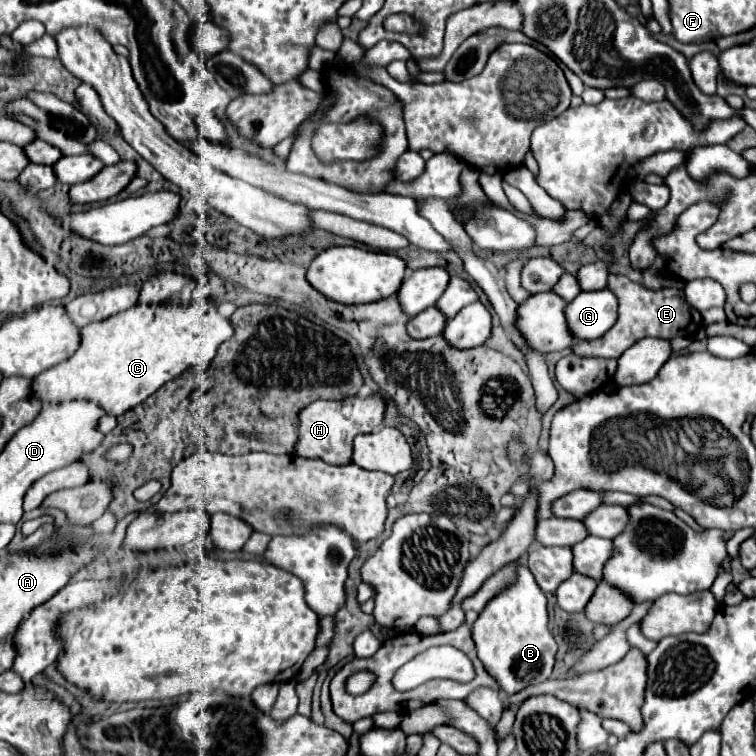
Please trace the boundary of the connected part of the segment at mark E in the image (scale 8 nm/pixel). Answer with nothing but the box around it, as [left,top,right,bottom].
[572,274,702,358]

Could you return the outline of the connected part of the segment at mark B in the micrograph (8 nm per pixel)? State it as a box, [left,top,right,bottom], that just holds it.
[472,560,556,694]

